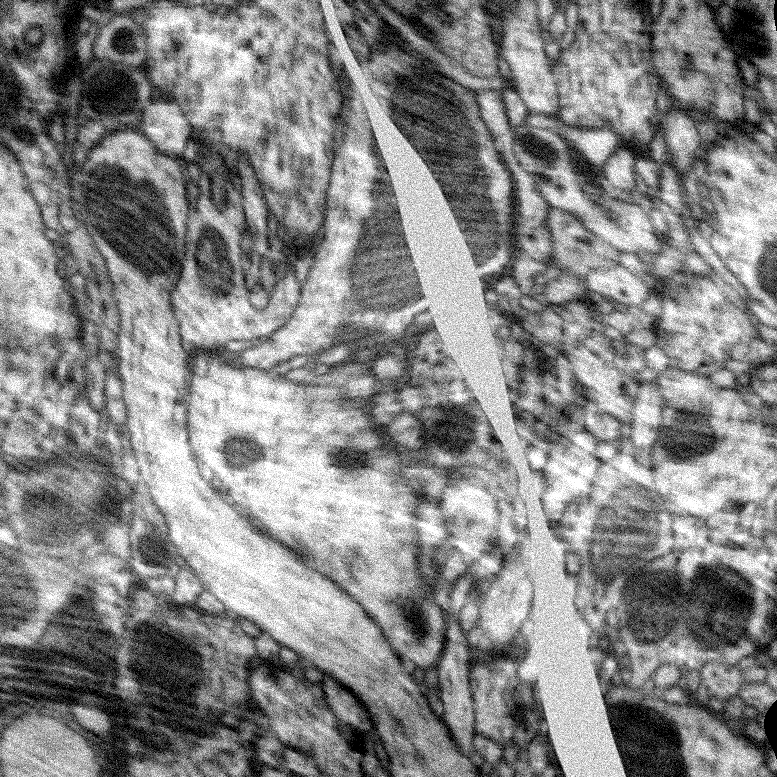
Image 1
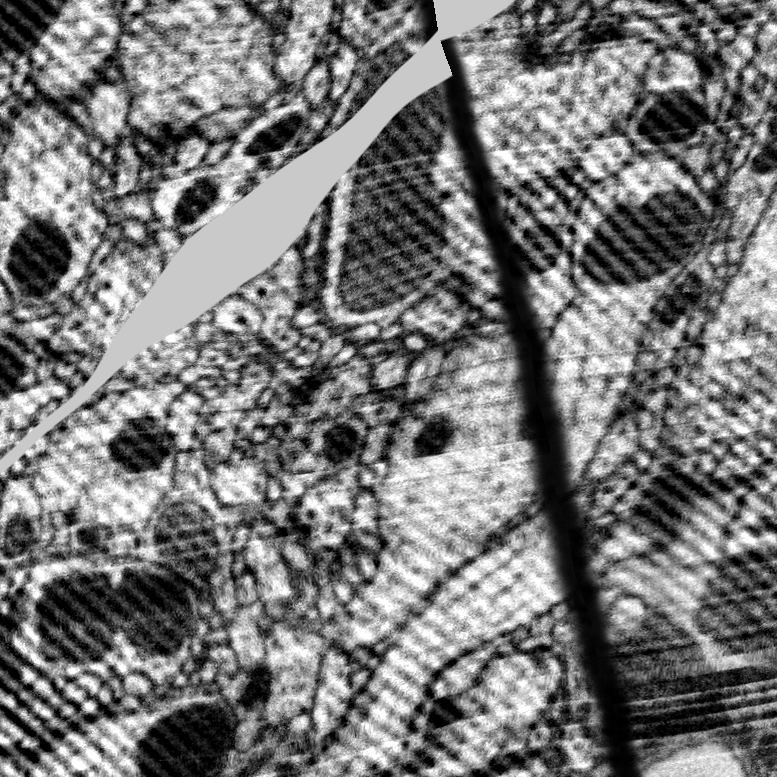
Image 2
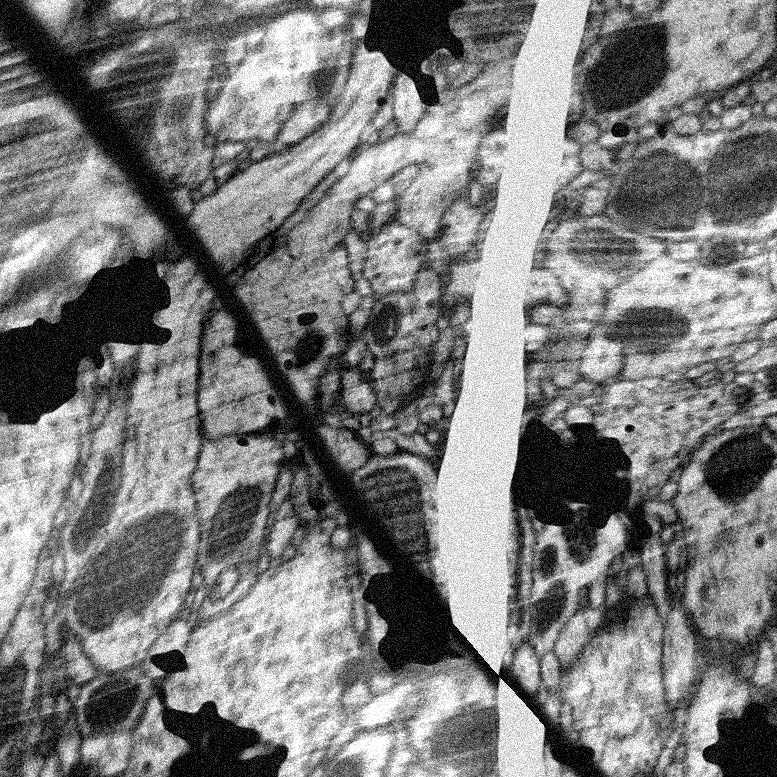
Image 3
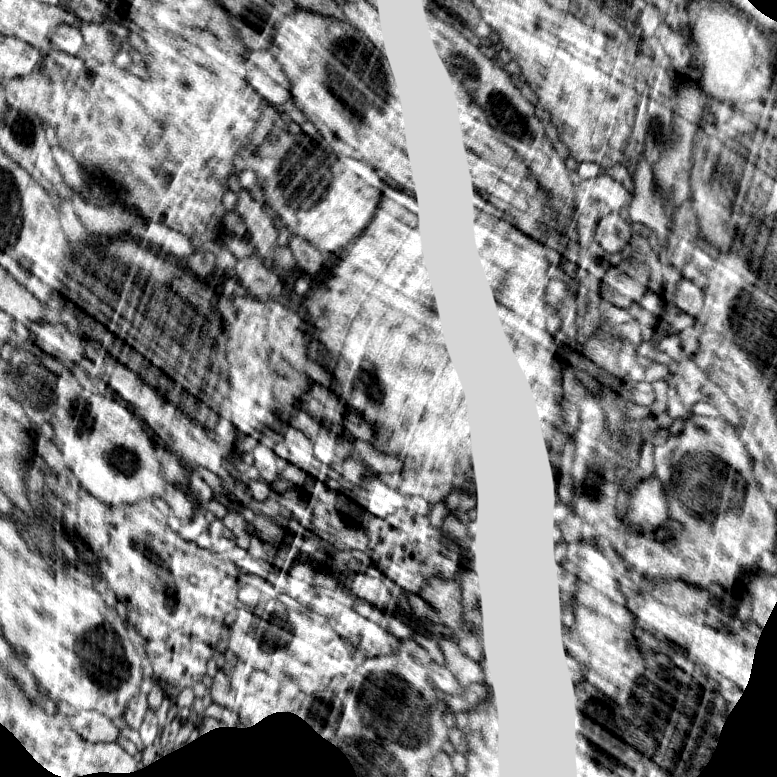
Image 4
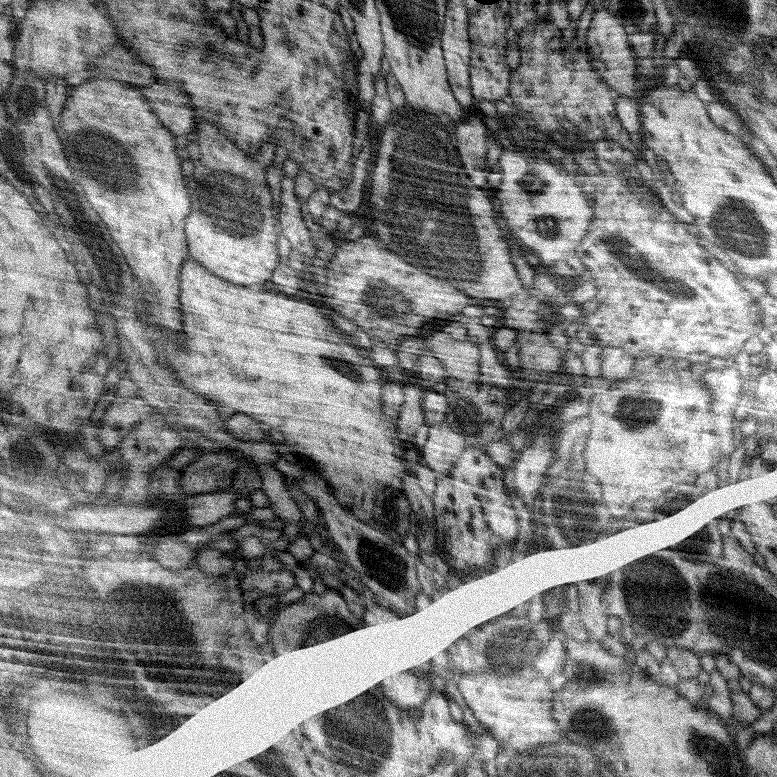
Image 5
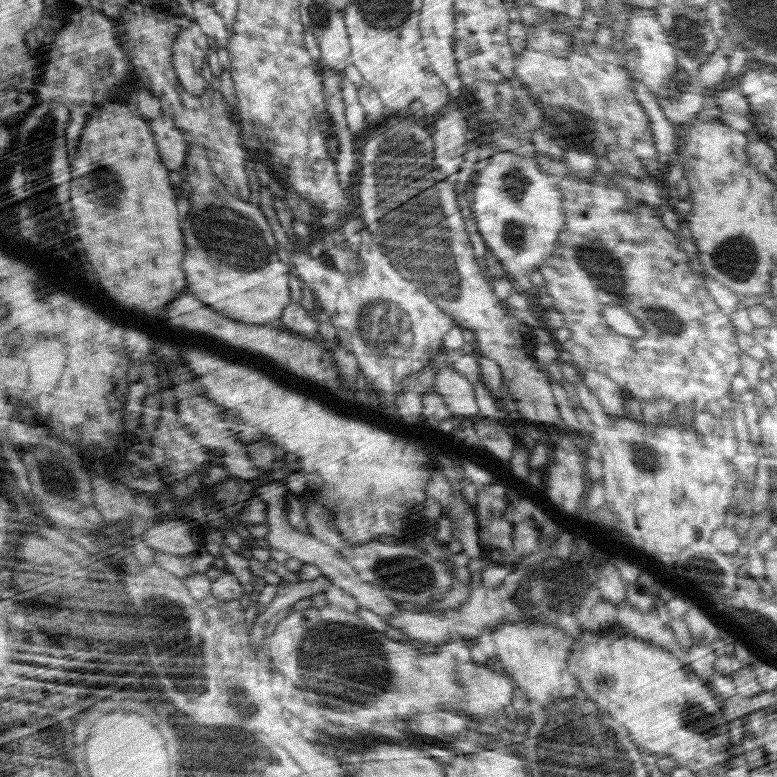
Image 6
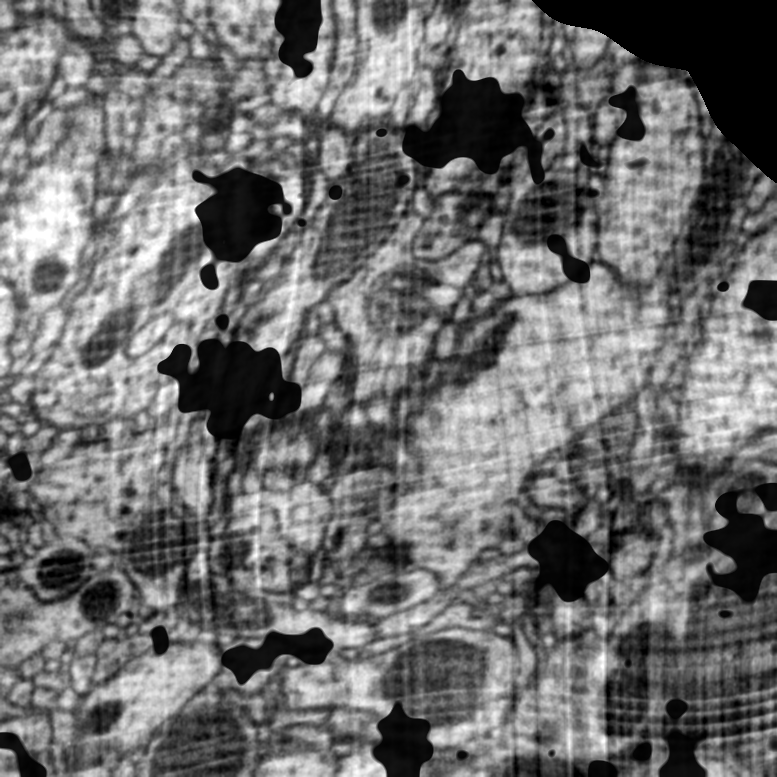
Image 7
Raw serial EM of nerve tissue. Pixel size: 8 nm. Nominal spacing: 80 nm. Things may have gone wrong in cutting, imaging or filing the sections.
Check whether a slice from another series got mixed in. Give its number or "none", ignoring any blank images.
none

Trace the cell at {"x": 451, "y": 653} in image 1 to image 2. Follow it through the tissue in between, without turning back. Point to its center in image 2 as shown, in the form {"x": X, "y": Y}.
{"x": 333, "y": 694}

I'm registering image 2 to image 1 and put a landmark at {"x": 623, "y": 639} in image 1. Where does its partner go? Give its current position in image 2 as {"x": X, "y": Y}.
{"x": 190, "y": 646}

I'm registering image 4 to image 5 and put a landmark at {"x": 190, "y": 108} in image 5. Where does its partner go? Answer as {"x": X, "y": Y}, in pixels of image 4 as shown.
{"x": 258, "y": 88}

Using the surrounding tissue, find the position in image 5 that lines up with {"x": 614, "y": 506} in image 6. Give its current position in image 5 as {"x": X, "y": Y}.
{"x": 591, "y": 457}

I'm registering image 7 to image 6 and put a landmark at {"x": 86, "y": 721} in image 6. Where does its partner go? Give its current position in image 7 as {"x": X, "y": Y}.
{"x": 741, "y": 767}

